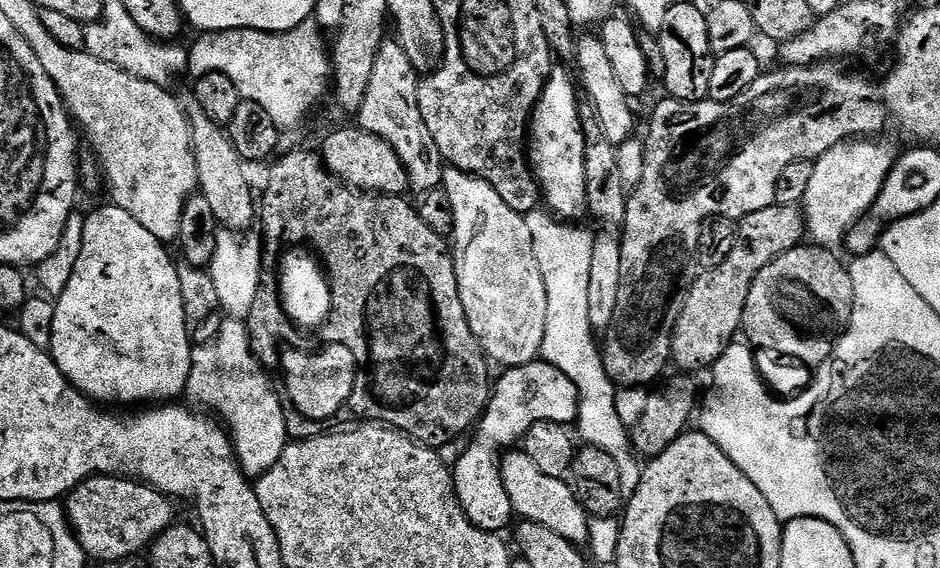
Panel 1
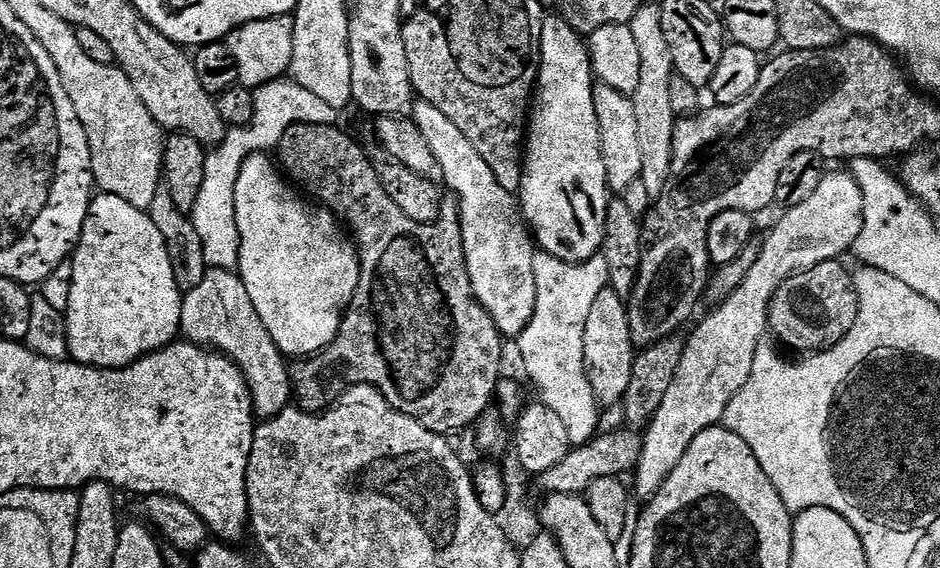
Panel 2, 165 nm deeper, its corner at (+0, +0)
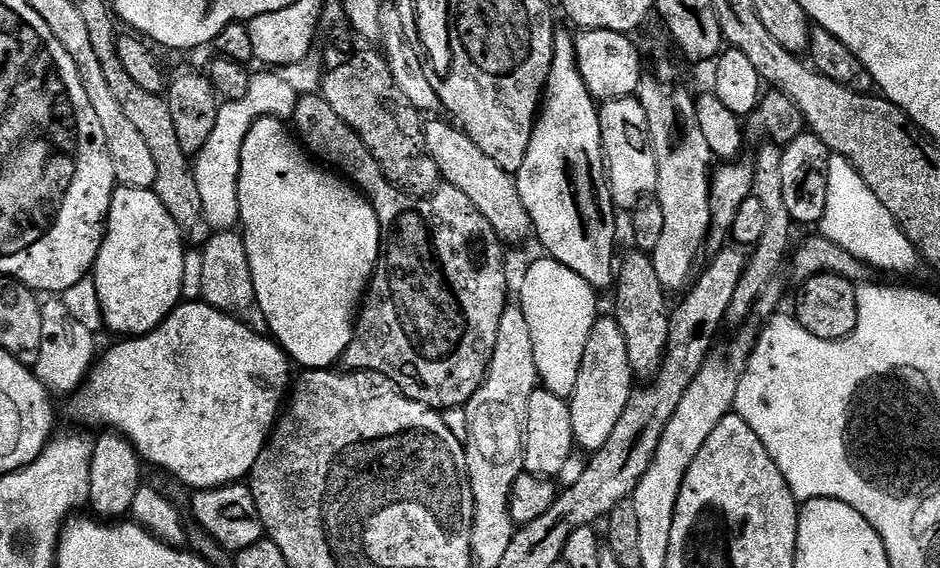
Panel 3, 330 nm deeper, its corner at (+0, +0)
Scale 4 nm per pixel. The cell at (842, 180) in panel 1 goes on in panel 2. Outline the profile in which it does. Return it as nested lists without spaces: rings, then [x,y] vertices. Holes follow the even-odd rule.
[[[829,171],[823,178],[822,182],[818,182],[818,190],[814,190],[814,194],[810,194],[810,198],[806,198],[806,202],[802,202],[802,206],[794,206],[787,209],[783,213],[784,217],[777,222],[772,228],[772,233],[769,234],[765,240],[760,244],[760,253],[754,262],[754,266],[750,266],[750,274],[746,274],[746,278],[742,278],[742,286],[738,286],[738,290],[734,290],[734,294],[730,294],[730,298],[726,298],[718,305],[711,309],[712,313],[697,326],[692,332],[692,337],[689,335],[684,341],[684,353],[680,356],[678,362],[678,370],[674,374],[674,382],[670,382],[670,390],[666,390],[666,398],[662,398],[662,406],[658,406],[658,410],[654,414],[654,418],[649,420],[642,432],[642,439],[644,445],[642,446],[642,454],[638,458],[636,467],[634,469],[634,477],[636,476],[636,488],[634,484],[634,492],[641,496],[644,502],[651,500],[652,495],[656,493],[662,486],[662,482],[666,482],[666,478],[670,474],[670,470],[674,470],[674,466],[678,466],[678,462],[682,462],[682,454],[686,454],[686,450],[690,450],[690,442],[694,442],[694,438],[698,438],[698,434],[702,434],[702,430],[707,428],[715,428],[723,421],[726,412],[726,406],[730,406],[730,402],[735,396],[740,393],[742,386],[746,386],[746,382],[750,378],[750,370],[754,366],[754,354],[758,350],[760,341],[765,339],[766,333],[769,331],[768,326],[768,304],[774,298],[774,294],[778,290],[778,286],[782,286],[782,282],[786,282],[792,276],[797,276],[799,272],[810,270],[814,266],[818,266],[827,260],[840,260],[843,257],[843,252],[853,247],[858,238],[858,234],[862,228],[864,221],[864,199],[862,192],[858,186],[855,178],[847,171],[832,172]]]

